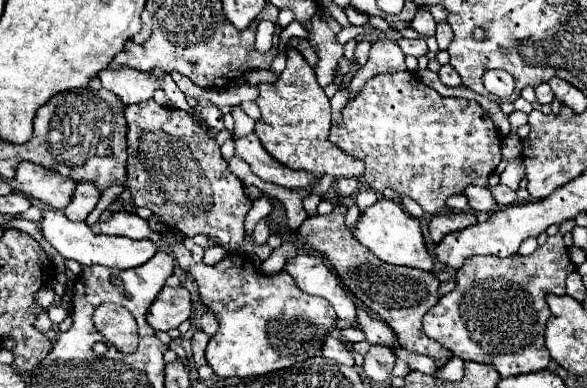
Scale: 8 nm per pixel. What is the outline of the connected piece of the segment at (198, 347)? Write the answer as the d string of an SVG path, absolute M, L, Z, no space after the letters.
M195 331L193 339L191 339L191 347L193 347L193 361L197 367L205 365L205 349L207 349L207 341L209 341L209 335L203 333L203 331Z

